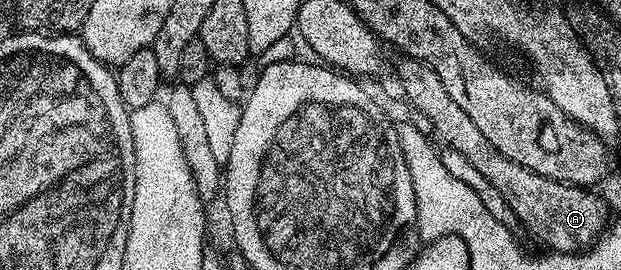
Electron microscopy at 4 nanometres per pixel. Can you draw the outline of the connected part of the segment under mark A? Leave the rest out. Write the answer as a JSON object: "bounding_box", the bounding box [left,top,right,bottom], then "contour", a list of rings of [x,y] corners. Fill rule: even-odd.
{"bounding_box":[435,130,603,254],"contour":[[[480,130],[439,131],[435,137],[446,148],[462,153],[499,190],[520,226],[529,229],[532,238],[541,240],[546,248],[556,253],[576,254],[594,244],[603,223],[603,207],[592,190],[532,173],[499,153]]]}

